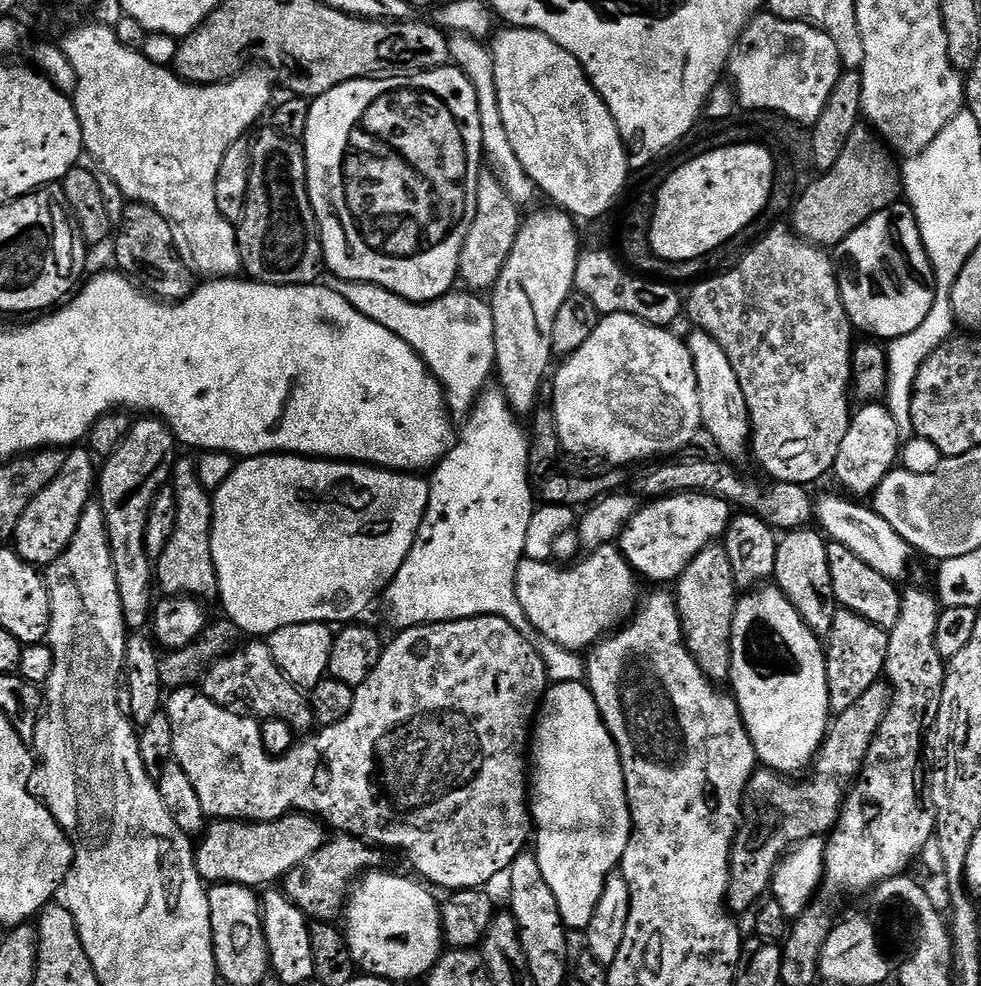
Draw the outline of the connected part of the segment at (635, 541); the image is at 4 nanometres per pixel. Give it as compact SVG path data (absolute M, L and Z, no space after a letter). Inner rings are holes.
M675 494L661 499L653 499L646 508L640 508L632 516L632 521L624 528L618 539L618 547L625 559L645 580L670 580L676 582L680 575L688 569L688 564L696 556L701 555L711 540L718 541L725 535L728 523L734 516L733 509L725 500L705 494Z

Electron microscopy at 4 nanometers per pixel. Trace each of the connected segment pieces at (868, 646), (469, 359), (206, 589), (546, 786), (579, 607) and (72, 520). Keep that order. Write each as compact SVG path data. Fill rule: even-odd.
M840 610L835 613L834 619L831 621L831 633L829 643L826 648L828 657L828 684L829 694L831 696L831 711L839 714L847 710L848 707L869 687L874 681L879 681L885 675L884 667L890 660L890 632L889 629L879 628L877 624L872 624L868 630L864 630L864 620L860 630L858 626L857 612Z
M453 290L448 293L446 296L440 296L437 300L429 300L426 303L418 303L414 302L413 300L410 300L410 314L394 314L394 328L391 331L391 333L395 334L397 337L399 337L400 340L405 341L408 345L410 345L411 348L413 348L413 351L416 352L416 354L420 357L421 360L424 361L425 365L427 366L428 370L432 372L432 374L436 377L437 380L440 381L441 387L443 388L443 391L446 393L446 400L449 405L455 404L458 402L459 404L468 404L470 402L470 398L473 397L473 393L476 392L476 388L480 388L480 380L484 380L484 376L488 376L488 364L492 364L492 342L493 340L498 337L498 330L496 330L496 320L494 317L492 317L492 308L490 305L487 304L484 300L479 300L476 296L467 296L464 292L459 292L459 290Z
M180 510L180 528L174 529L172 548L165 548L164 563L155 561L154 580L165 597L201 598L217 591L216 567L212 557L212 516L209 511Z
M566 678L561 684L553 683L544 695L543 703L539 707L538 719L535 725L540 727L540 776L530 776L530 782L535 784L536 790L530 794L530 815L532 819L540 816L540 826L534 834L540 837L540 850L535 854L537 864L544 864L541 872L542 878L548 876L552 880L550 890L556 888L554 898L560 896L558 906L564 904L562 918L568 916L572 920L572 930L584 930L584 920L590 924L597 919L598 908L604 900L604 883L612 871L617 871L618 865L623 861L624 851L628 848L632 836L631 818L598 818L596 814L602 812L602 800L598 800L598 790L586 790L584 784L584 758L570 758L570 746L574 736L578 738L580 724L586 718L594 716L594 708L602 708L601 701L588 700L593 693L586 683L583 688L576 688L576 678Z
M600 552L592 564L584 559L571 566L562 566L566 568L555 568L553 564L524 558L516 568L516 597L523 619L528 619L544 635L542 637L561 643L569 650L588 648L592 643L593 647L601 637L625 623L624 612L628 612L628 608L636 612L632 607L632 580L628 580L628 572L624 572L625 564L620 564L612 552Z
M58 478L50 482L50 486L46 486L46 490L42 490L42 494L38 494L38 498L34 498L30 506L26 506L26 514L22 514L16 527L15 551L33 566L47 566L60 557L60 553L74 538L78 522L87 510L90 497L93 495L94 484L91 484L91 479L64 479Z

